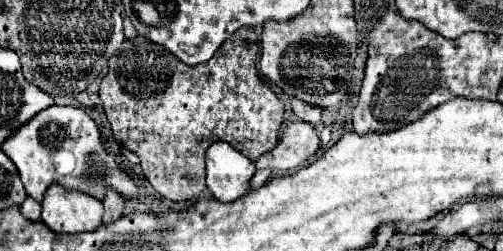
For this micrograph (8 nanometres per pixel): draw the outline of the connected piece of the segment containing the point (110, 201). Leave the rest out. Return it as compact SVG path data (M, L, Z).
M109 190L107 194L105 194L105 200L101 200L103 202L103 208L105 208L105 212L103 212L103 222L105 220L115 220L117 216L121 218L125 212L123 212L123 198L117 194L117 192L113 192L113 190Z

